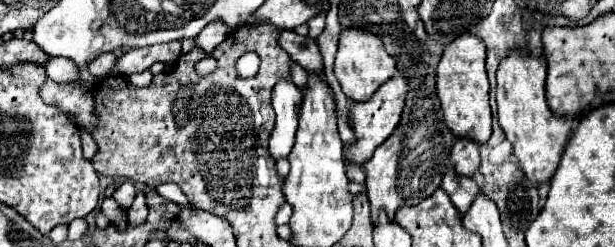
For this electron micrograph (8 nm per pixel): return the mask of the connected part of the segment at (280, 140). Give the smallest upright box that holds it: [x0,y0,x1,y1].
[269,79,303,159]

